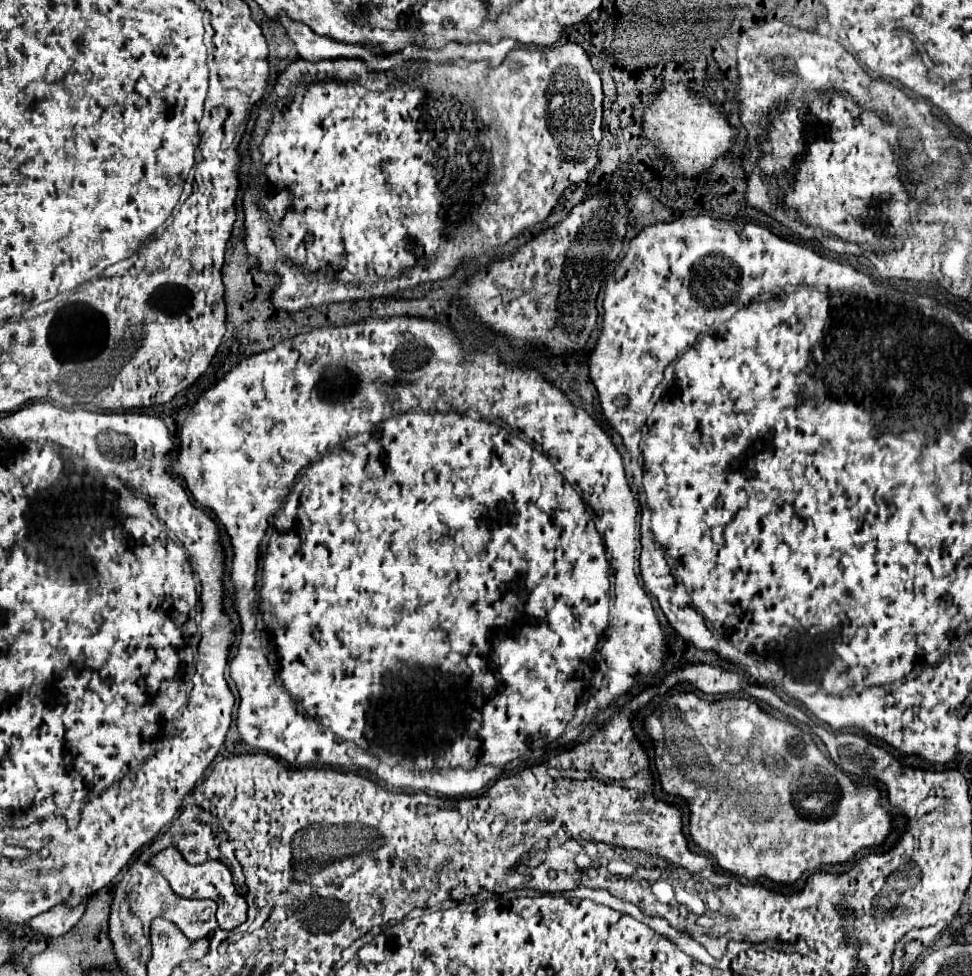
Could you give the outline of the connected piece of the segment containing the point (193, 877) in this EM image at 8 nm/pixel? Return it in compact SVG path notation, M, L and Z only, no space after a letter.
M165 848L159 854L155 854L149 864L165 876L171 888L179 896L194 899L207 898L217 902L216 918L221 929L229 931L245 922L247 902L243 896L239 896L239 892L235 892L231 872L223 862L207 862L207 864L199 864L199 866L187 866L187 860L183 860L183 856L177 848Z

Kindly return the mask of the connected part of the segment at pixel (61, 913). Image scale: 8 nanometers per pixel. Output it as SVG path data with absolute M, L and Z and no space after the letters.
M85 902L83 906L75 906L71 910L67 910L67 906L55 906L55 910L49 910L47 914L39 914L31 918L27 924L39 934L55 938L55 936L67 934L79 922L83 912L85 912Z

